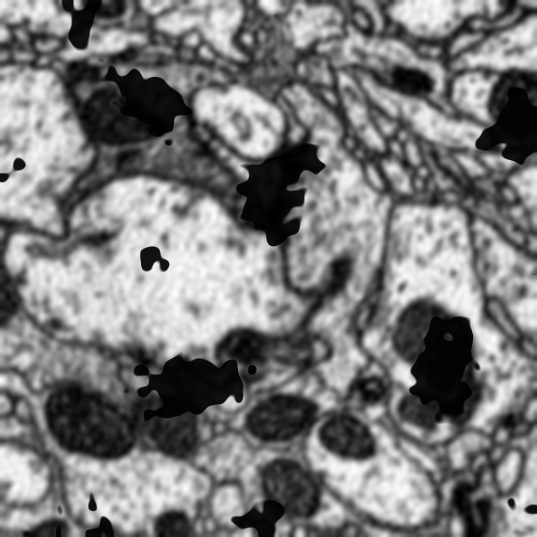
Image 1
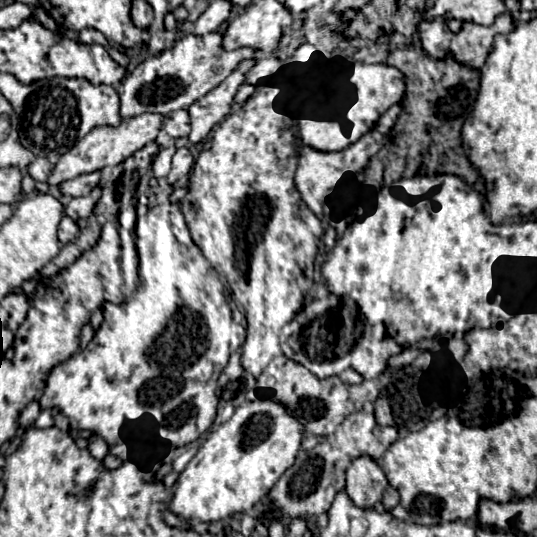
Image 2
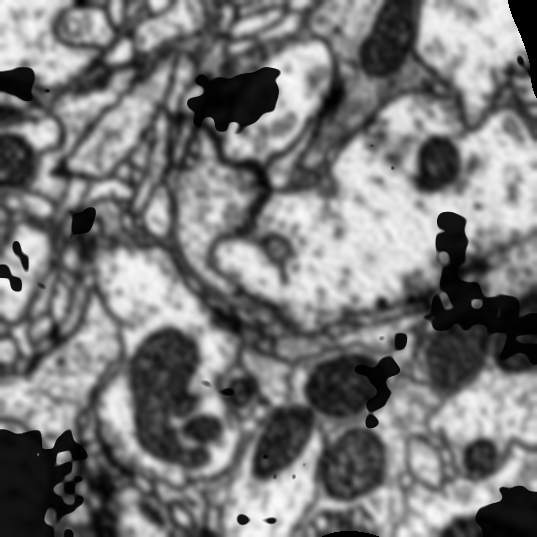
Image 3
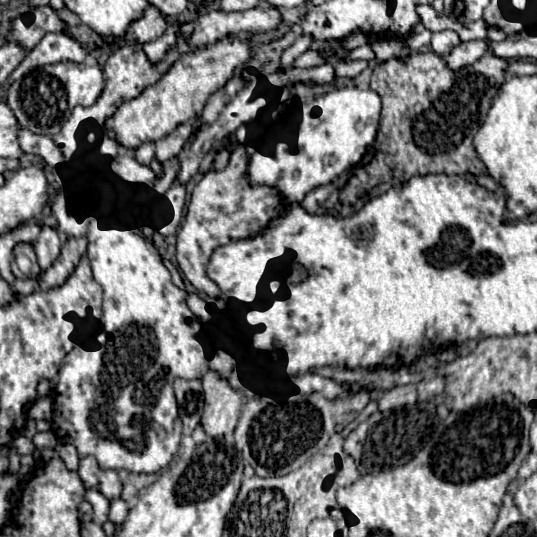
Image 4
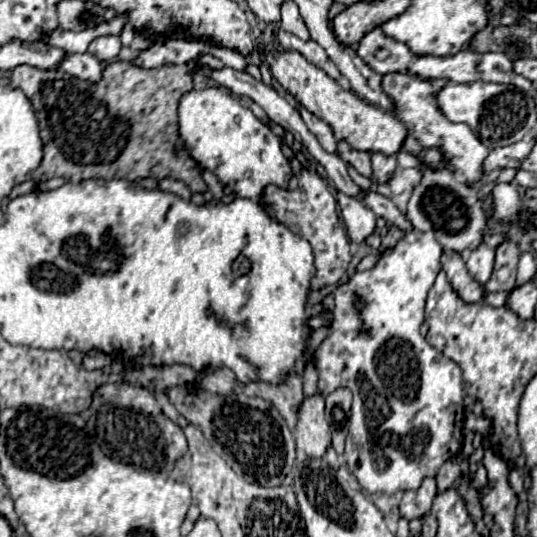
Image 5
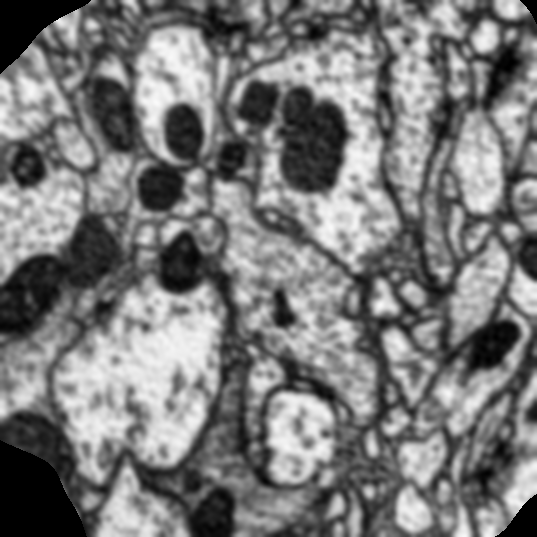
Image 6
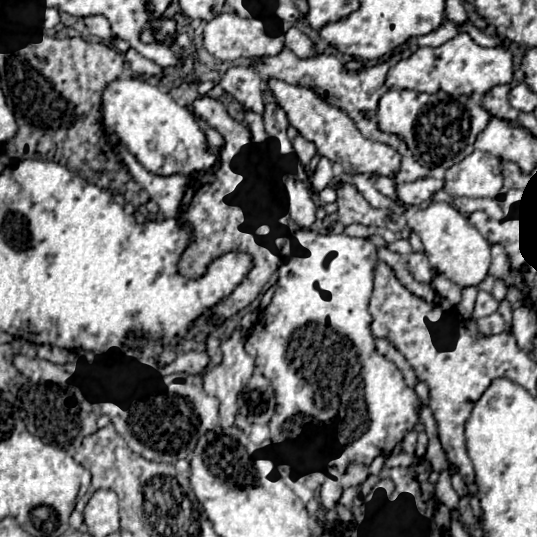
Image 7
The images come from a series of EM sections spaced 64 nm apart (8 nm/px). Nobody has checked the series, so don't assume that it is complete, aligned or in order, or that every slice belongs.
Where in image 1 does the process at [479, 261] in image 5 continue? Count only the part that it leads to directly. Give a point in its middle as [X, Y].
[519, 217]

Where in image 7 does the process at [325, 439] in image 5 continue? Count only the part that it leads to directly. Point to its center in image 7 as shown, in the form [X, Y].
[222, 383]

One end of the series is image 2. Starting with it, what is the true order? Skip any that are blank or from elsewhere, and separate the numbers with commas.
2, 6, 1, 7, 3, 4, 5

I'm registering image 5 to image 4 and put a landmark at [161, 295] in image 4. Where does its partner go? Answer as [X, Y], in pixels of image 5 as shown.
[363, 301]

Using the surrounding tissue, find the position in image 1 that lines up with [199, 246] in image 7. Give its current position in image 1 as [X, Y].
[306, 241]

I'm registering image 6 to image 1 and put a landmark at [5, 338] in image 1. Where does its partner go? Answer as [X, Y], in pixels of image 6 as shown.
[13, 412]

